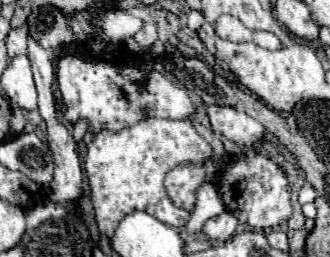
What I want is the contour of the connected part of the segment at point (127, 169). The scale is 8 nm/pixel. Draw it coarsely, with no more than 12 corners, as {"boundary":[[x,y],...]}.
{"boundary":[[188,119],[100,131],[84,169],[98,229],[146,211],[182,227],[164,175],[212,147]]}

